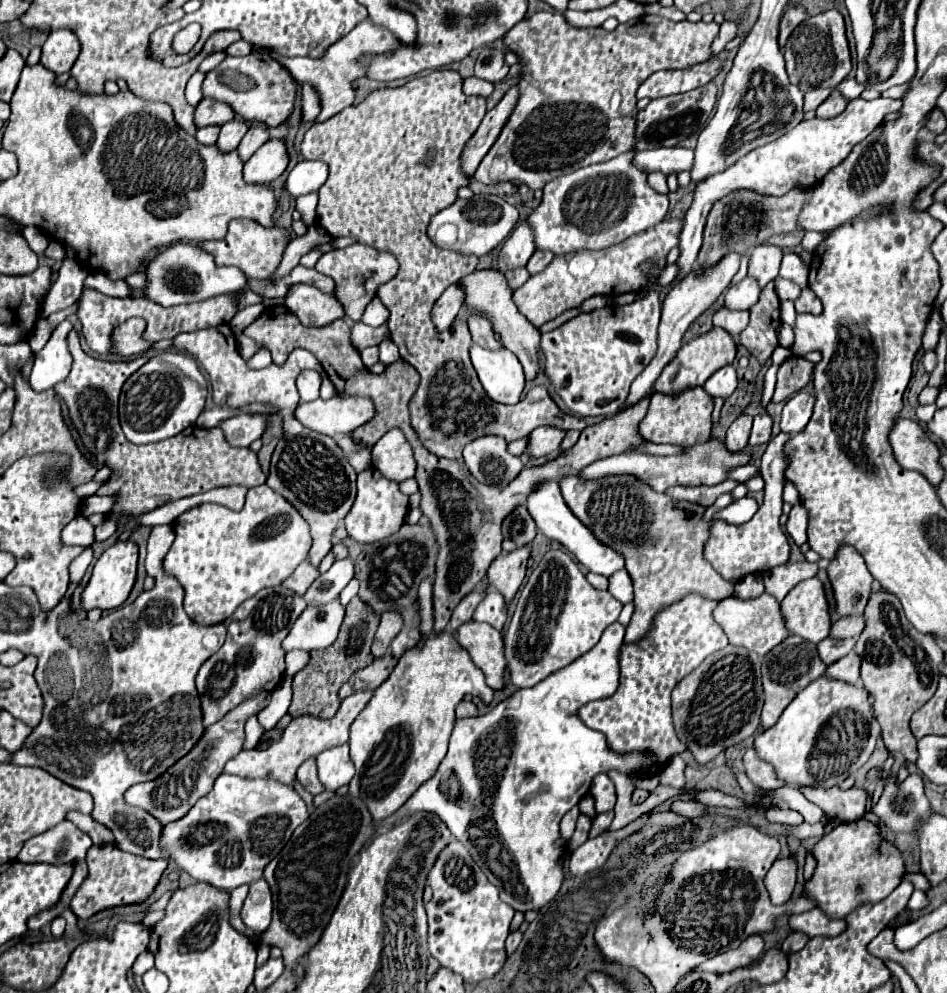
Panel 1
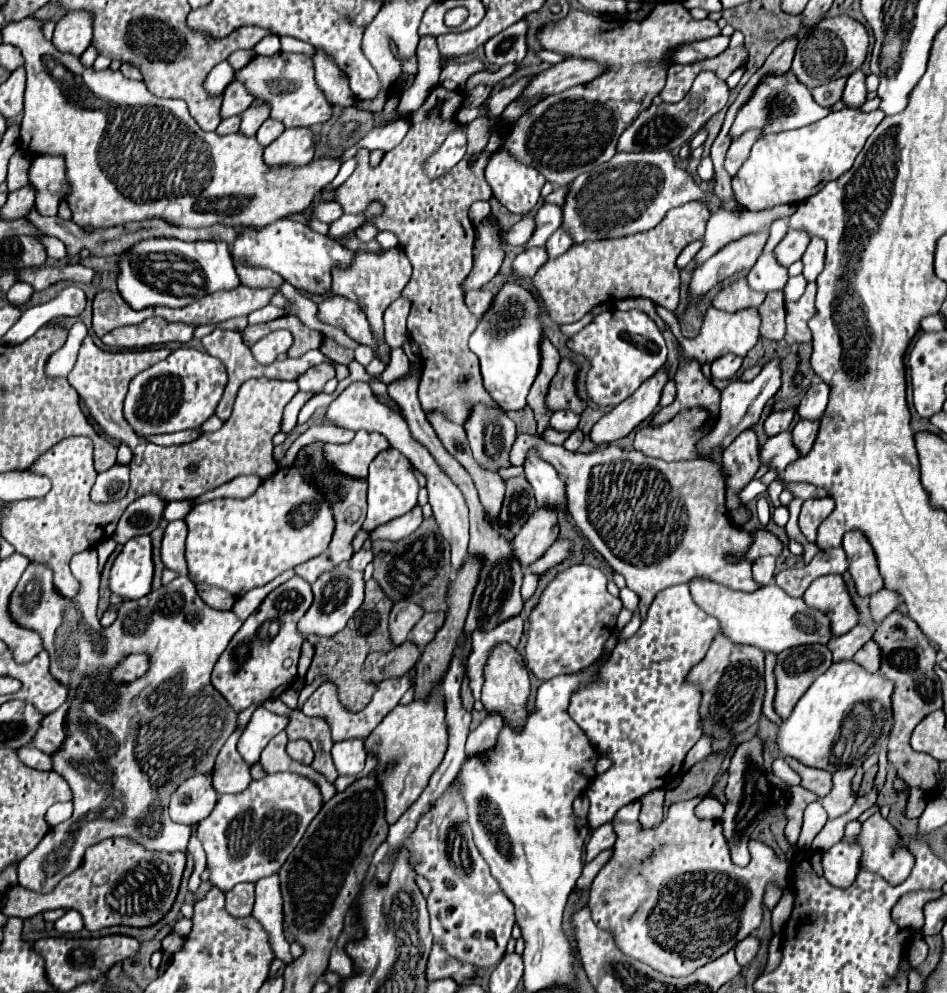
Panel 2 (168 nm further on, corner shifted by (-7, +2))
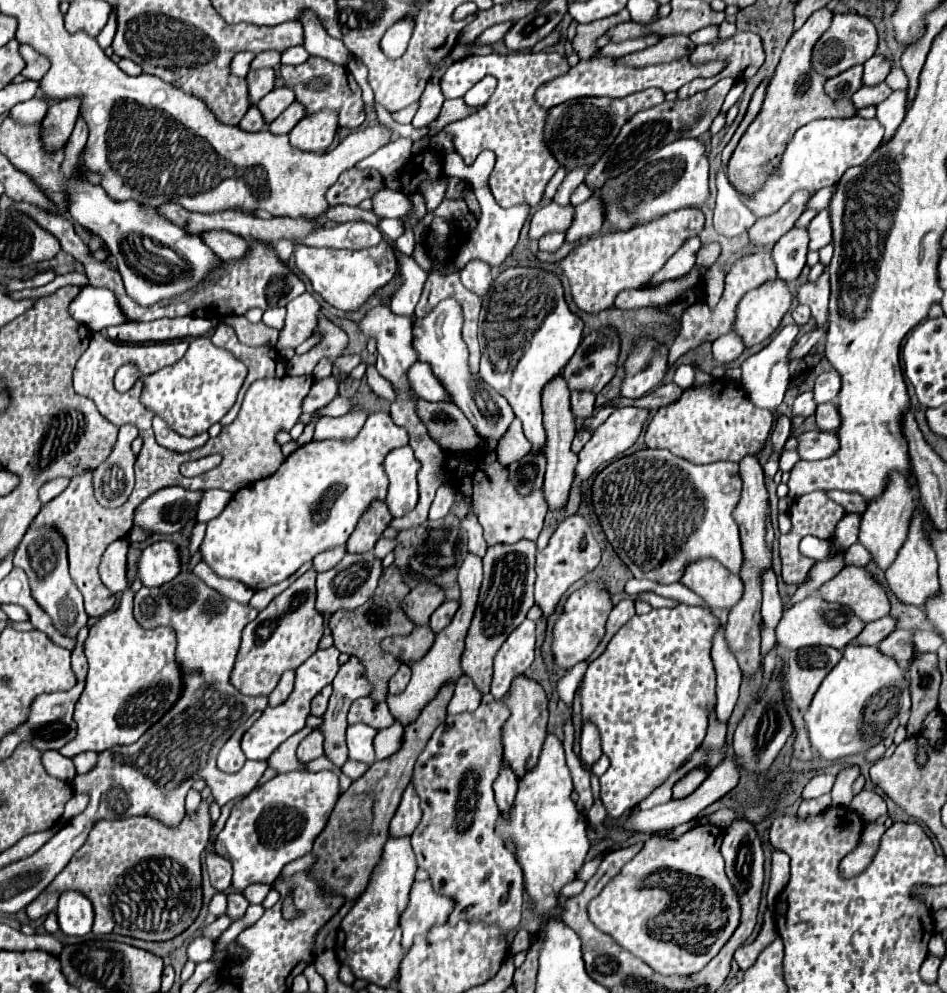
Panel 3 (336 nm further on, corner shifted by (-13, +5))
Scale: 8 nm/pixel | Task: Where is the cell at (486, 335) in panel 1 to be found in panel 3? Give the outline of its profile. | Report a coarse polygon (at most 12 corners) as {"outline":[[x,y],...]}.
{"outline":[[472,259],[460,269],[466,289],[482,297],[492,283],[490,265]]}

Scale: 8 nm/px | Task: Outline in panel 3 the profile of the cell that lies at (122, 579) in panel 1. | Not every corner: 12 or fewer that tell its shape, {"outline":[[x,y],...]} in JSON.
{"outline":[[172,541],[146,547],[138,577],[160,587],[180,573],[180,547]]}

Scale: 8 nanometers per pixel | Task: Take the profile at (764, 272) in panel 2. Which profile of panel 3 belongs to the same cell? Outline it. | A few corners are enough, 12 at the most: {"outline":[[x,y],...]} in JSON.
{"outline":[[794,227],[772,249],[780,279],[792,283],[806,265],[806,227]]}

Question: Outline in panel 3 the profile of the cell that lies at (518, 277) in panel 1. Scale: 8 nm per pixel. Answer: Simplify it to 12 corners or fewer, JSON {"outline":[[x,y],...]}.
{"outline":[[546,233],[540,237],[542,251],[556,251],[564,243],[564,233]]}

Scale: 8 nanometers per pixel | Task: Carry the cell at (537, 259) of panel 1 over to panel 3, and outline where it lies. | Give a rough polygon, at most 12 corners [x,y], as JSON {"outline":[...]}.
{"outline":[[600,193],[576,207],[566,241],[584,241],[604,229]]}

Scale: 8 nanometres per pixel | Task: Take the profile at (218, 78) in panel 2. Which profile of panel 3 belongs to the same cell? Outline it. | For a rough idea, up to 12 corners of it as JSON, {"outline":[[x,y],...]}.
{"outline":[[238,53],[232,61],[232,73],[246,77],[254,53]]}

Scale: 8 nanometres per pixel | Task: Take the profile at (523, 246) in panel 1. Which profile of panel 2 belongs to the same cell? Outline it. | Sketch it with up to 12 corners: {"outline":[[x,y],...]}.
{"outline":[[542,204],[524,250],[544,246],[560,228],[560,206]]}

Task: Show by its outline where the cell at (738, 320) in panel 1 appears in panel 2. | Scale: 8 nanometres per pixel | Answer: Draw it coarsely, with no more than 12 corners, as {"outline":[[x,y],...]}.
{"outline":[[744,278],[714,298],[714,308],[738,312],[758,308],[766,294],[748,290]]}

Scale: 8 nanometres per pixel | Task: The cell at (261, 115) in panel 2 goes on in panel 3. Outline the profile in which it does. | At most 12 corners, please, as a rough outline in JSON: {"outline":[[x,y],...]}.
{"outline":[[276,87],[258,101],[266,121],[274,121],[290,103],[294,91]]}

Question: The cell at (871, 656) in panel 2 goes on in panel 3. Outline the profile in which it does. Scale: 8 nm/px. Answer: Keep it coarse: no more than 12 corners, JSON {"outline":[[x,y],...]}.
{"outline":[[896,629],[878,649],[898,663],[914,657],[916,631]]}

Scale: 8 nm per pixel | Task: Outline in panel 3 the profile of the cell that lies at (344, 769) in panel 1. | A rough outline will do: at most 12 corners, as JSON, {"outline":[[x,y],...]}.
{"outline":[[366,723],[346,731],[350,759],[372,765],[378,731]]}

